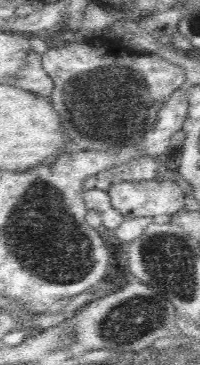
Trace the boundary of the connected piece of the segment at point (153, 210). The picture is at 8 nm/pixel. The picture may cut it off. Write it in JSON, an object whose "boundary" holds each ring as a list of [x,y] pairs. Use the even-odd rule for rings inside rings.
{"boundary":[[[174,177],[148,181],[120,181],[107,192],[112,208],[125,218],[172,216],[184,207],[184,193]]]}

